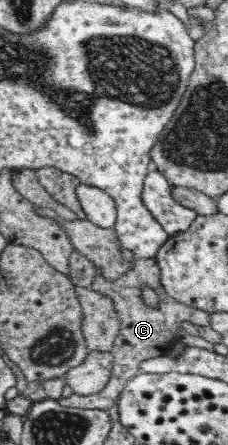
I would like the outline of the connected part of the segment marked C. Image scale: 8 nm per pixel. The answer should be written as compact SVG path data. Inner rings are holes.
M141 258L137 263L137 272L134 276L134 287L138 287L138 282L147 283L159 295L159 308L152 309L146 306L140 299L140 291L128 291L128 283L126 281L106 281L97 273L92 289L100 295L105 295L112 300L113 308L117 313L120 322L118 335L111 347L112 355L114 355L114 363L112 376L106 388L98 393L81 396L72 394L66 398L60 398L59 403L64 407L82 408L87 410L108 410L118 399L119 394L126 386L126 383L138 375L139 365L146 359L155 358L166 355L172 345L177 341L176 327L182 321L190 321L195 326L208 326L209 313L188 305L184 305L175 299L172 299L161 285L160 270L155 258Z

